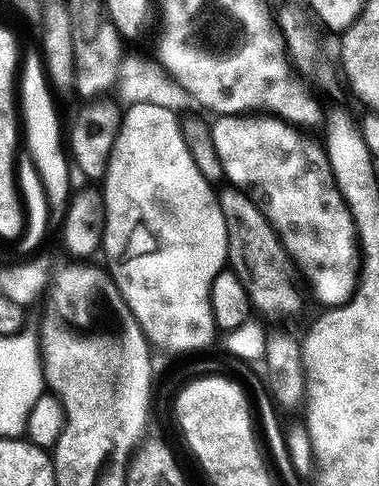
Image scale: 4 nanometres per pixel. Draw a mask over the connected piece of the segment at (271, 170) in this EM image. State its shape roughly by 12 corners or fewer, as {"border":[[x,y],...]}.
{"border":[[274,116],[211,123],[225,179],[328,308],[356,225],[325,153]]}

